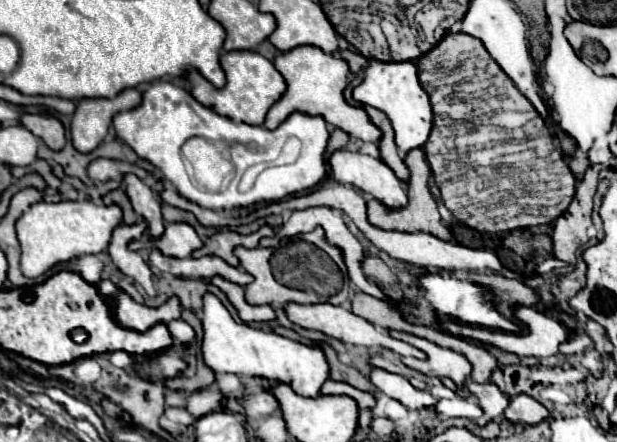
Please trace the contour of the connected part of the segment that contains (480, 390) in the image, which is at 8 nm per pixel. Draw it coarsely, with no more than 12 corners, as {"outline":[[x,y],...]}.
{"outline":[[492,382],[464,384],[480,402],[476,424],[504,414],[508,396]]}

